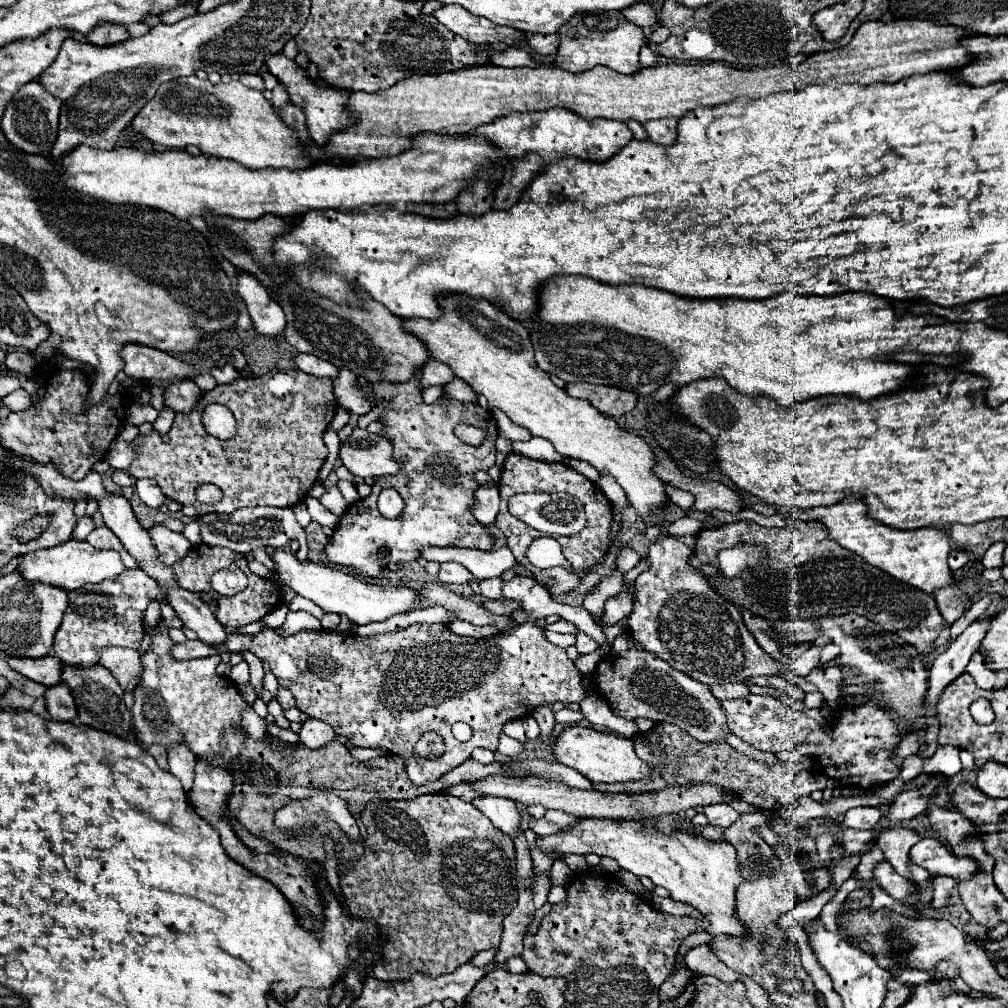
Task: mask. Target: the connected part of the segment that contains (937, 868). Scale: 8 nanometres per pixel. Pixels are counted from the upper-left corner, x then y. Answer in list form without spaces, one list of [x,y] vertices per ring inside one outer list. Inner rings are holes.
[[[922,839],[910,849],[910,859],[928,869],[932,875],[946,873],[958,883],[970,881],[976,875],[976,861],[972,857],[958,857],[938,839]]]

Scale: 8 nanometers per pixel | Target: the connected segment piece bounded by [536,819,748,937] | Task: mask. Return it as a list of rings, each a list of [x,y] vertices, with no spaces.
[[[580,819],[576,823],[576,827],[550,835],[550,837],[538,837],[538,843],[542,853],[550,855],[558,855],[558,857],[566,857],[570,853],[596,853],[596,855],[608,855],[612,859],[618,861],[618,865],[630,873],[634,873],[636,877],[650,877],[654,881],[654,885],[662,885],[664,889],[668,889],[670,897],[674,901],[682,901],[682,903],[690,903],[692,907],[696,907],[704,917],[708,917],[716,929],[710,931],[712,935],[732,935],[732,937],[746,937],[748,929],[746,925],[738,919],[736,915],[736,889],[738,885],[744,881],[742,873],[740,873],[740,861],[736,857],[736,849],[730,843],[710,843],[704,841],[700,837],[694,837],[692,833],[676,833],[674,837],[666,837],[664,833],[648,833],[646,829],[642,829],[636,821],[616,821],[616,819]]]

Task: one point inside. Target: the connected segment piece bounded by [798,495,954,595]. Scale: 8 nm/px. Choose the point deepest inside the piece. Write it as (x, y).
(920, 558)

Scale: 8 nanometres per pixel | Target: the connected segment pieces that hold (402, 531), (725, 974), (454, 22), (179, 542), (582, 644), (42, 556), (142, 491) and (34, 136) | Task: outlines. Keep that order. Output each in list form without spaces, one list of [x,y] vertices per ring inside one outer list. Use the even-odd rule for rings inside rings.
[[[414,377],[408,383],[402,385],[388,385],[388,383],[376,383],[374,391],[378,393],[378,397],[384,397],[390,401],[390,409],[382,415],[382,433],[394,443],[394,457],[398,461],[402,461],[402,469],[396,475],[388,475],[388,477],[380,477],[376,479],[376,483],[372,485],[372,495],[366,499],[360,499],[356,503],[352,503],[346,513],[340,517],[340,523],[334,529],[334,535],[330,537],[330,543],[322,549],[322,555],[326,557],[328,563],[334,565],[342,565],[342,567],[350,567],[356,573],[364,573],[366,577],[374,577],[380,579],[384,575],[384,571],[388,569],[388,563],[408,563],[418,559],[420,551],[424,547],[468,547],[468,549],[482,549],[482,551],[490,551],[494,545],[494,537],[488,531],[488,527],[480,525],[474,515],[470,513],[470,505],[474,503],[474,491],[478,489],[478,483],[474,481],[474,471],[484,469],[488,471],[494,465],[494,441],[498,437],[498,427],[496,427],[496,419],[492,415],[490,409],[480,407],[478,403],[458,403],[458,401],[446,401],[446,399],[438,399],[432,405],[426,405],[422,401],[422,391],[420,391],[420,379]],[[466,423],[472,427],[478,427],[482,431],[486,431],[486,437],[482,441],[482,445],[474,447],[474,445],[466,445],[462,443],[456,435],[454,429],[456,425]],[[384,487],[394,487],[402,499],[406,501],[406,509],[398,519],[386,519],[384,515],[380,515],[380,511],[376,509],[376,499],[378,493]]]
[[[698,945],[686,953],[686,965],[694,975],[714,975],[722,981],[736,981],[742,979],[742,975],[728,969],[712,951],[708,945]]]
[[[444,5],[432,13],[442,25],[446,25],[456,35],[472,43],[496,43],[504,41],[508,45],[518,45],[526,35],[512,27],[496,25],[488,19],[478,19],[476,15],[460,9],[460,5]]]
[[[156,523],[148,529],[152,541],[154,541],[154,547],[158,551],[158,559],[160,563],[164,565],[172,565],[176,561],[180,561],[180,557],[186,557],[188,549],[192,547],[188,543],[188,539],[182,535],[182,533],[176,533],[176,531],[170,531],[168,527],[164,527],[162,523]]]
[[[578,633],[578,635],[576,635],[576,649],[578,649],[580,655],[584,655],[584,653],[594,653],[596,647],[598,647],[598,645],[596,645],[588,635],[584,635],[584,633]]]
[[[74,539],[62,545],[56,545],[52,549],[40,549],[34,553],[18,555],[16,559],[18,559],[16,571],[24,577],[24,581],[56,585],[66,591],[80,589],[88,583],[100,583],[104,579],[112,579],[114,575],[124,571],[124,565],[116,551],[102,551],[102,549],[92,547],[88,541],[74,541]]]
[[[144,478],[136,480],[136,493],[138,493],[138,497],[140,497],[144,503],[148,503],[150,507],[160,507],[160,505],[166,501],[166,497],[164,497],[164,493],[160,491],[158,483],[152,481],[152,479]]]
[[[30,81],[12,97],[10,105],[4,111],[2,117],[2,131],[6,139],[16,145],[24,153],[44,155],[48,157],[52,151],[52,145],[58,137],[58,113],[60,113],[60,101],[46,93],[38,81]]]

